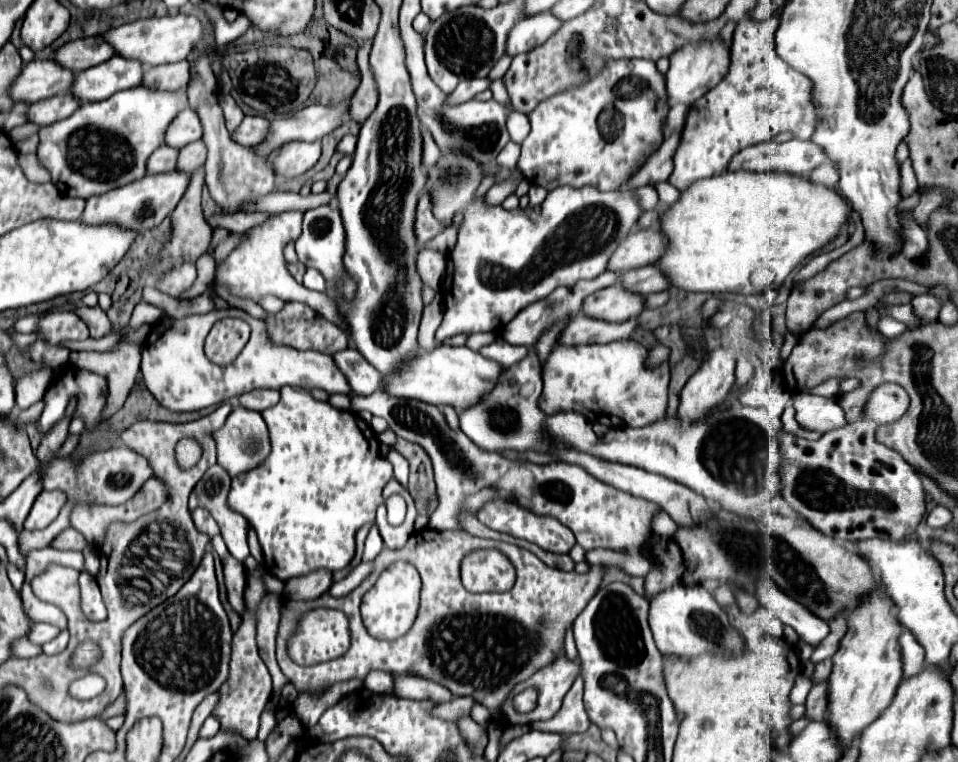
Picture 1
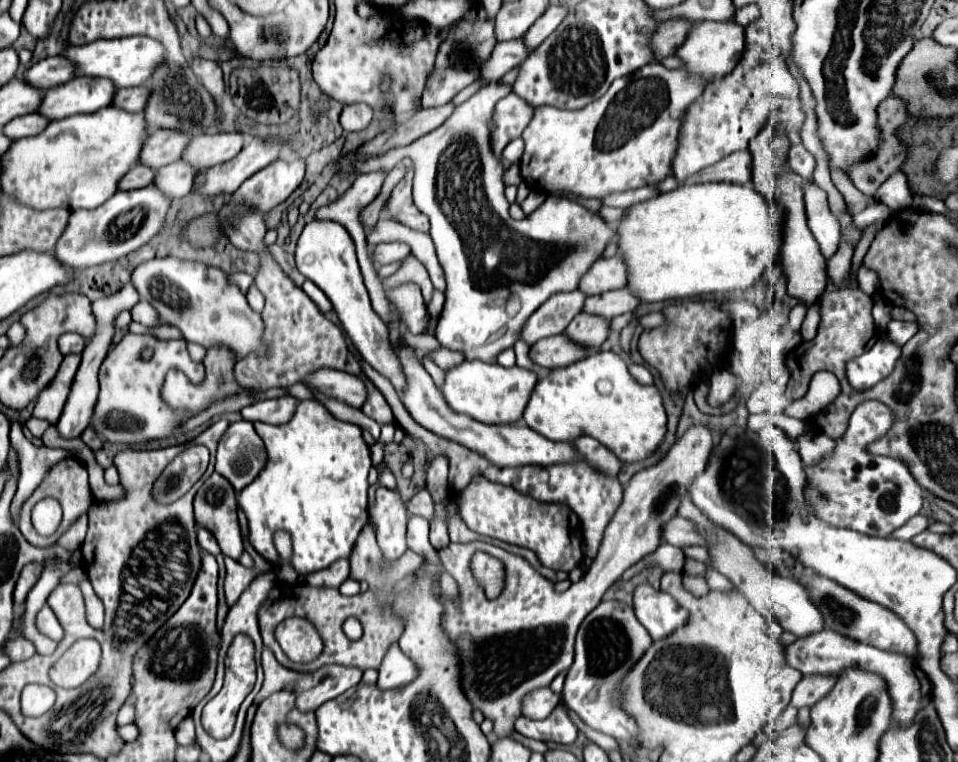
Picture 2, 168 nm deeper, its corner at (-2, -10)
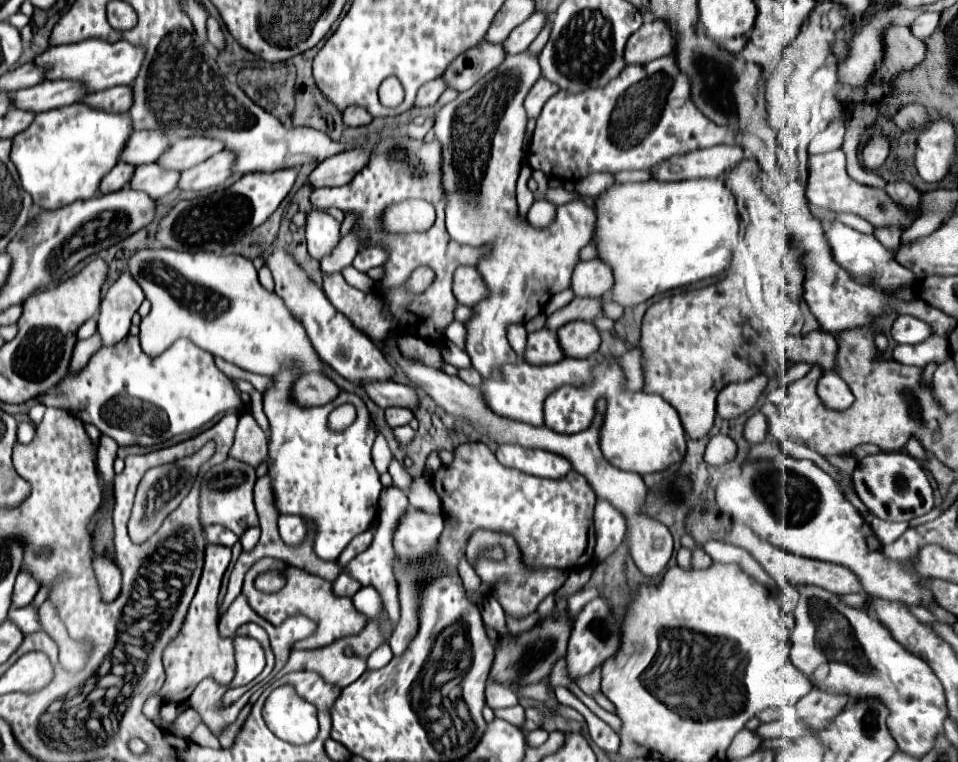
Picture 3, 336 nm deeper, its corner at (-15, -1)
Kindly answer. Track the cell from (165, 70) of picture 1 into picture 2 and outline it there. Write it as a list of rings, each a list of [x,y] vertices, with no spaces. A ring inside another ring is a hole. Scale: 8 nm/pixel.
[[[145,86],[135,88],[119,88],[115,92],[115,100],[111,100],[111,106],[123,108],[127,112],[143,112],[149,98],[149,90]]]

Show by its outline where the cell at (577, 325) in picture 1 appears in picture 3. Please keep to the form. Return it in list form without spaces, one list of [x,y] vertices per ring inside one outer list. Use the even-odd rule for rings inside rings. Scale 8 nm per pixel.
[[[540,329],[532,335],[528,335],[528,345],[526,345],[526,353],[524,353],[524,359],[528,363],[550,365],[550,363],[558,363],[564,357],[566,357],[566,353],[562,351],[562,347],[558,343],[556,331]]]

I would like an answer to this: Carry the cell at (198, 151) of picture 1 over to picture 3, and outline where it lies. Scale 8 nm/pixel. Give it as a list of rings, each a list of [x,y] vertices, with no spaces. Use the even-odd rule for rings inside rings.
[[[158,163],[136,167],[136,175],[132,177],[130,187],[146,191],[152,199],[160,199],[172,191],[176,191],[180,181],[180,171],[168,171]]]

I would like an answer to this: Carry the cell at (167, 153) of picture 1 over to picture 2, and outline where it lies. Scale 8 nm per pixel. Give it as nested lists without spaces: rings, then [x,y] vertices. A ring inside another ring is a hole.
[[[135,164],[135,168],[131,168],[131,172],[127,172],[127,176],[123,176],[123,180],[119,180],[119,190],[145,188],[153,180],[153,174],[155,172],[151,168],[145,168],[141,164]]]

